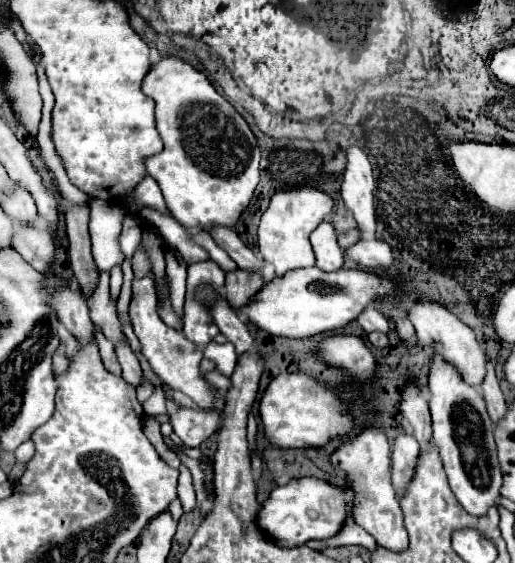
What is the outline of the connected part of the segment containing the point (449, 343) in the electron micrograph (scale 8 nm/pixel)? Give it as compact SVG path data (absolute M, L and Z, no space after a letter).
M419 298L417 304L409 310L409 318L417 330L419 342L431 346L435 352L439 352L447 362L455 364L459 368L459 372L463 374L465 382L469 384L481 384L483 376L485 376L485 354L479 348L473 330L461 322L453 312L449 312L445 306L433 302L431 298Z

